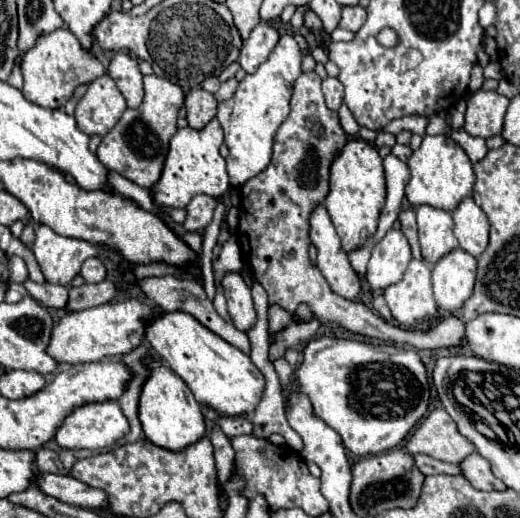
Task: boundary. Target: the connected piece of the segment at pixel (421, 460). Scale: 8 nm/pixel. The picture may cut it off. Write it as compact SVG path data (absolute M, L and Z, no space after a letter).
M412 454L412 458L416 462L416 468L426 476L428 474L460 474L458 464L448 464L448 462L436 460L436 458L426 456L426 454Z

